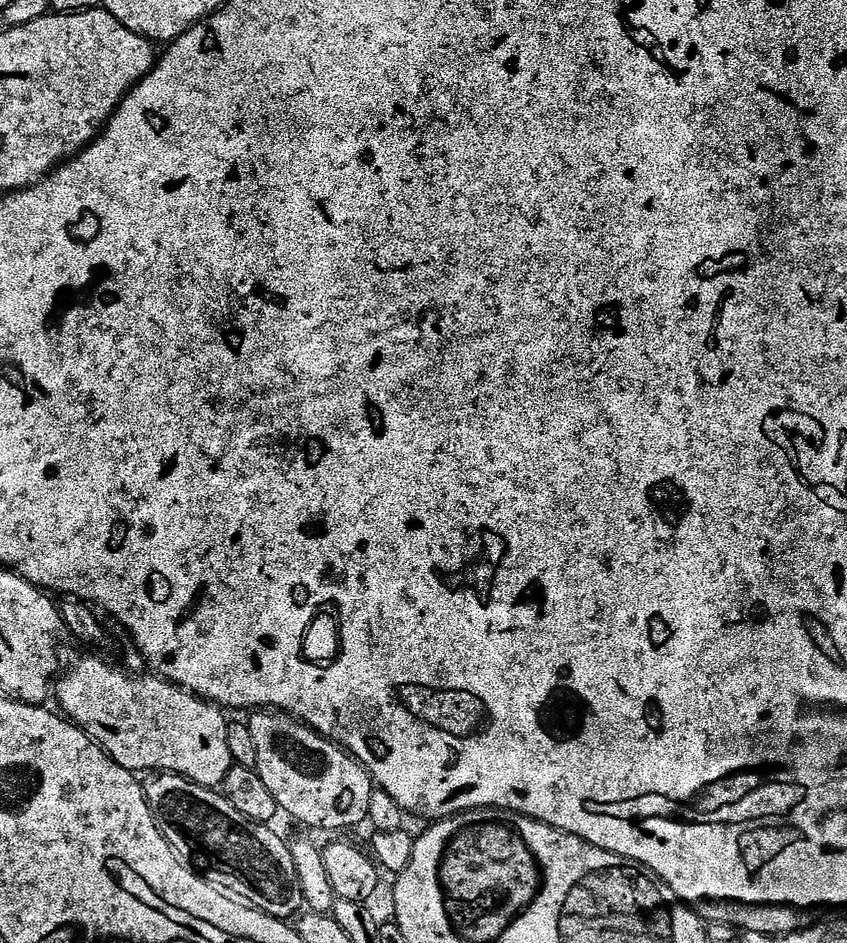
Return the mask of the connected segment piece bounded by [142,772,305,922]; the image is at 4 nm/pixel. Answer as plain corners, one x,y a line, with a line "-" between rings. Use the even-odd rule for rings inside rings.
161,772
149,775
143,781
142,795
148,799
148,811
151,819
156,821
159,835
173,836
175,843
188,851
187,859
194,868
196,863
195,871
203,876
207,883
214,884
227,895
260,909
267,916
273,916
275,920
291,921
305,907
302,884
294,866
289,841
284,841
275,832
275,827
258,824
240,814
223,791
198,786
186,778
174,775
173,772

